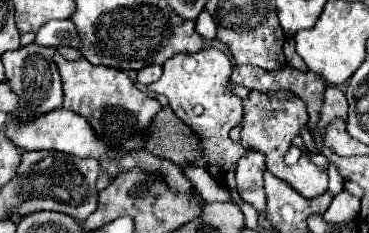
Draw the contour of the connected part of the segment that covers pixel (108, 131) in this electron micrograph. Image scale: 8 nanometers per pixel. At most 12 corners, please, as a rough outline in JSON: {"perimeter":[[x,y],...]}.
{"perimeter":[[86,58],[54,62],[64,108],[126,154],[144,138],[160,102],[124,70]]}

